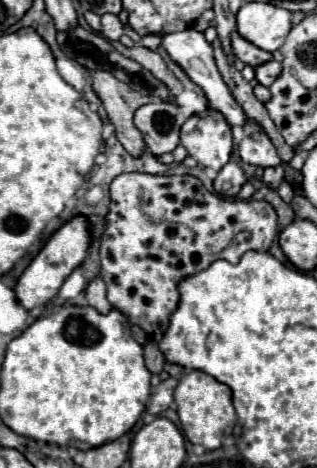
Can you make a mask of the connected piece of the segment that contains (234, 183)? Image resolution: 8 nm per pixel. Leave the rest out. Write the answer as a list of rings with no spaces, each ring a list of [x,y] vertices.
[[[230,160],[230,162],[218,172],[218,176],[216,176],[216,180],[214,180],[214,190],[216,190],[218,194],[222,194],[222,196],[234,198],[234,196],[238,196],[238,192],[240,192],[240,188],[242,188],[244,182],[246,182],[246,174],[244,174],[242,166],[240,166],[238,162]]]

